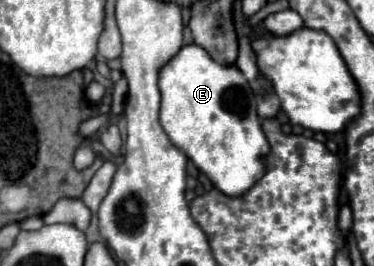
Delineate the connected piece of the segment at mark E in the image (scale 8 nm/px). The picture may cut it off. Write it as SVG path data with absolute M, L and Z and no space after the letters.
M195 43L185 45L161 69L159 89L161 89L161 125L167 137L177 149L181 149L193 161L193 165L201 173L205 173L211 179L215 189L219 189L227 197L241 197L265 175L269 143L261 129L261 119L257 115L257 105L253 103L249 83L237 67L223 67L221 63L215 63L207 55L207 51L203 51Z

